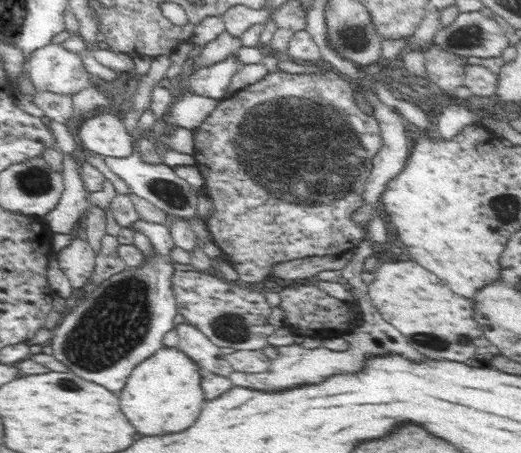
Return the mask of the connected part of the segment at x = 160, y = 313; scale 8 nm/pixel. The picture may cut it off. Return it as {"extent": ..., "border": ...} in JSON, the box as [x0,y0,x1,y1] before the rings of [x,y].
{"extent":[49,219,178,392],"border":[[[138,219],[129,228],[137,230],[152,241],[154,254],[146,257],[142,266],[119,272],[109,280],[104,280],[94,290],[90,290],[82,300],[70,304],[62,323],[52,330],[53,338],[49,342],[53,350],[52,355],[62,364],[66,364],[74,374],[78,374],[78,378],[82,376],[90,382],[102,384],[112,392],[122,390],[132,370],[163,347],[164,336],[174,329],[174,316],[178,314],[172,285],[172,276],[178,268],[174,268],[174,260],[171,259],[171,248],[176,246],[168,231],[168,224]]]}

